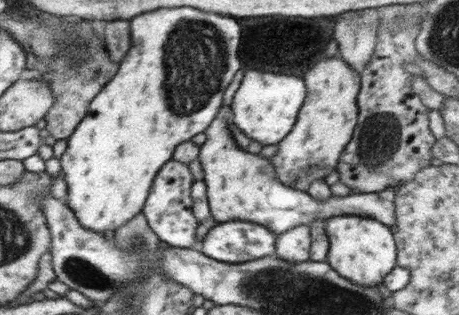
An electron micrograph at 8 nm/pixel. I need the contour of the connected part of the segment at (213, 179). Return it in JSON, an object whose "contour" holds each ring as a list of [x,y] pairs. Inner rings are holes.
{"contour":[[[225,106],[225,110],[221,110],[221,118],[217,118],[217,122],[213,122],[213,130],[204,131],[206,139],[200,146],[200,154],[198,155],[201,167],[203,167],[204,179],[202,181],[206,184],[211,214],[217,222],[229,222],[229,220],[256,222],[256,224],[268,227],[276,236],[302,225],[311,228],[312,222],[318,218],[328,219],[341,215],[361,215],[362,217],[374,218],[389,228],[397,224],[394,205],[395,190],[383,189],[378,193],[357,192],[346,197],[331,196],[325,201],[318,201],[307,191],[297,190],[283,184],[278,179],[270,158],[261,158],[259,154],[253,155],[245,151],[232,135],[227,116],[229,116],[229,106]]]}

